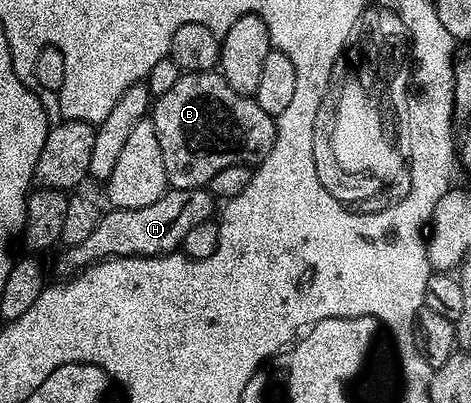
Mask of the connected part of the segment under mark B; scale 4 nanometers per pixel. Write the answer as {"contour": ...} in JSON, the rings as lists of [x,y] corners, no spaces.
{"contour":[[[185,71],[181,73],[178,81],[174,81],[172,88],[167,93],[162,93],[153,102],[150,108],[150,118],[154,125],[154,133],[158,133],[158,145],[162,145],[162,161],[166,161],[169,188],[177,191],[195,191],[203,188],[212,180],[214,173],[219,173],[221,169],[226,169],[228,165],[238,165],[239,163],[245,165],[259,164],[260,160],[265,159],[272,152],[272,146],[276,140],[275,118],[270,113],[266,113],[266,109],[262,109],[262,105],[258,105],[255,98],[242,93],[234,93],[234,89],[230,89],[230,85],[225,81],[223,75],[216,71]]]}

